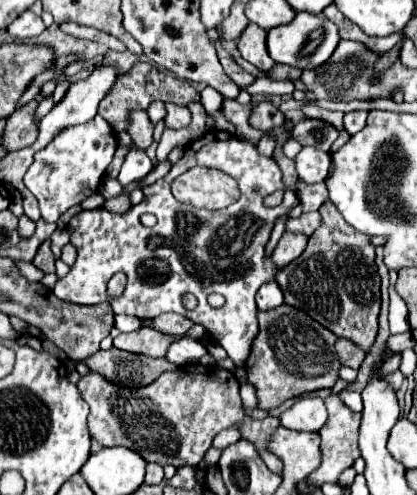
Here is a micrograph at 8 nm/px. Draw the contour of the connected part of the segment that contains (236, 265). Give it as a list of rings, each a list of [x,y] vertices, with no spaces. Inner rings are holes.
[[[211,130],[203,138],[187,144],[183,158],[173,164],[173,168],[167,176],[163,176],[155,184],[147,186],[143,202],[137,206],[131,206],[129,212],[115,214],[105,208],[97,208],[97,210],[83,210],[71,218],[67,232],[71,236],[71,244],[77,248],[77,260],[73,262],[69,274],[65,278],[57,280],[53,294],[57,298],[61,298],[65,302],[73,302],[73,304],[93,306],[93,304],[109,302],[115,314],[129,314],[129,316],[137,316],[141,320],[153,320],[159,314],[177,312],[177,314],[189,318],[191,322],[201,324],[209,337],[221,340],[221,346],[225,348],[229,358],[235,362],[237,368],[241,368],[245,364],[245,360],[249,358],[253,338],[257,336],[257,330],[259,330],[255,294],[257,294],[259,286],[263,286],[265,282],[271,282],[277,274],[277,266],[273,266],[273,262],[269,262],[265,258],[265,246],[269,242],[275,220],[282,214],[287,214],[289,210],[293,210],[297,204],[299,204],[297,194],[283,184],[281,170],[272,157],[261,156],[257,152],[255,144],[241,140],[235,134]],[[193,166],[217,168],[217,170],[229,174],[231,178],[235,178],[239,184],[239,190],[241,190],[239,200],[235,204],[231,204],[231,208],[215,210],[215,212],[213,210],[199,210],[191,204],[183,204],[183,202],[175,200],[171,194],[171,188],[169,188],[171,182],[179,174],[183,174],[185,170],[189,170]],[[275,190],[283,190],[282,202],[275,207],[263,206],[263,198],[267,194],[273,194]],[[145,212],[157,216],[157,224],[153,228],[145,228],[139,222],[139,216]],[[115,272],[123,272],[127,276],[127,288],[121,298],[111,300],[107,296],[107,282]],[[187,292],[195,294],[199,300],[199,306],[193,312],[185,310],[181,304],[181,296]],[[211,292],[219,292],[225,296],[227,302],[223,308],[211,308],[207,304],[207,296]]]

